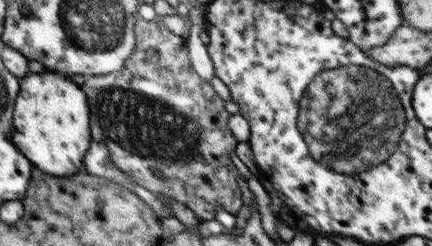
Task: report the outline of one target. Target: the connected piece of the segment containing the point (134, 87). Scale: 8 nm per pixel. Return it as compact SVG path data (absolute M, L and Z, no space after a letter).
M138 18L135 23L135 48L134 52L128 56L125 66L116 73L109 75L87 76L82 90L88 96L88 106L90 106L90 134L95 142L102 142L110 152L110 160L114 162L114 166L118 170L122 170L125 174L133 176L135 182L155 193L168 194L170 198L181 202L190 210L194 211L197 218L201 221L212 220L216 216L216 208L224 208L226 212L236 215L242 208L242 192L238 185L239 172L236 169L230 154L235 152L236 146L239 144L235 136L232 134L228 126L231 114L226 110L224 101L214 91L209 82L204 81L193 69L189 60L189 52L184 38L170 32L163 22L147 22L142 18Z

